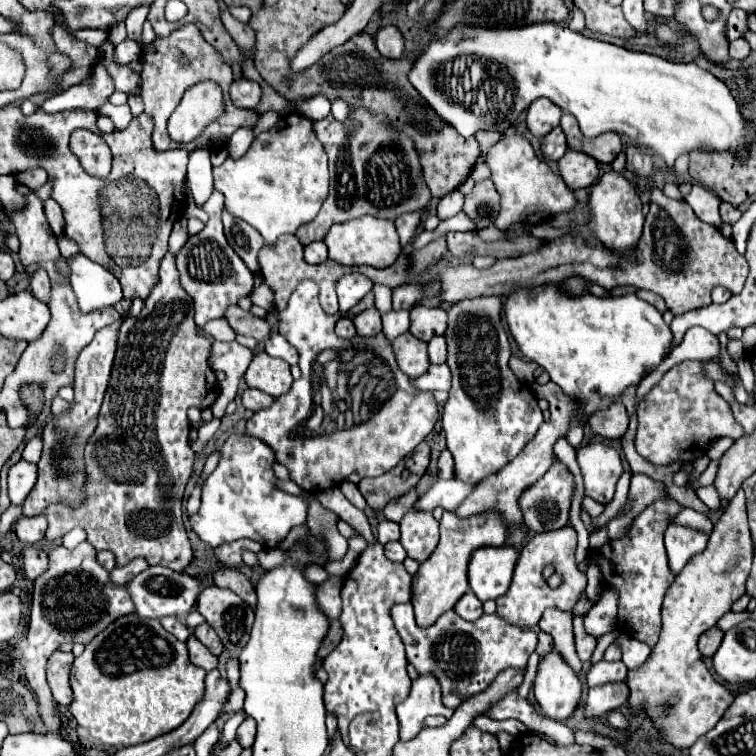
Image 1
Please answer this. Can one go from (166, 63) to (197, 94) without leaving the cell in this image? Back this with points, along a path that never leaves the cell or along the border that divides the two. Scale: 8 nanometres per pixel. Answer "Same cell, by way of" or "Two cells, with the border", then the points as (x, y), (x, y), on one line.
Two cells, with the border (168, 121), (184, 93), (197, 82), (213, 80), (213, 82), (219, 83), (223, 91), (224, 103)

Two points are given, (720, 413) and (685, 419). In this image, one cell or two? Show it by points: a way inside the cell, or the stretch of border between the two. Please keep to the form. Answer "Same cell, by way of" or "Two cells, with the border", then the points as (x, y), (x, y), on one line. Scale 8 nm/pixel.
Same cell, by way of (703, 415)

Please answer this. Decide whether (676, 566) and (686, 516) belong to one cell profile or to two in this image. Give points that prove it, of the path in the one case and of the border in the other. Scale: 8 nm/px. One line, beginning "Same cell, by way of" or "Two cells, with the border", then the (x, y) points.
Two cells, with the border (671, 522), (676, 522), (677, 524), (694, 528), (695, 530), (701, 531), (702, 533), (705, 533), (707, 536), (709, 536)

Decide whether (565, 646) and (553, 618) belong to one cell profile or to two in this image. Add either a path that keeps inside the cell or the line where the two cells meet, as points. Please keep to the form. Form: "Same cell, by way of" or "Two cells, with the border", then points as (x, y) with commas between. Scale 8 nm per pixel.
Same cell, by way of (556, 632)

